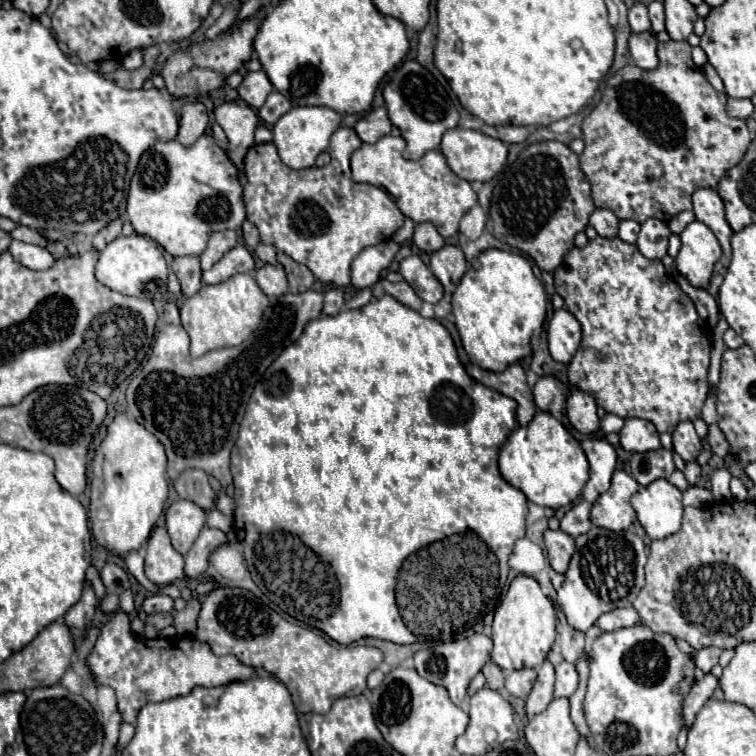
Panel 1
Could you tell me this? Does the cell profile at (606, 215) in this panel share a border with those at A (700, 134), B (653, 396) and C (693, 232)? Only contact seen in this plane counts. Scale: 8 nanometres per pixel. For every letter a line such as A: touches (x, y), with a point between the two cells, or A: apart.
A: touches (610, 211)
B: touches (605, 237)
C: apart

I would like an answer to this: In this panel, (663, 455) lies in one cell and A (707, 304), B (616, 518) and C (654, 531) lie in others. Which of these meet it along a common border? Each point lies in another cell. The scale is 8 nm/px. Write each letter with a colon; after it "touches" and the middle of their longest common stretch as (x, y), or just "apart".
A: apart
B: touches (634, 478)
C: touches (656, 479)

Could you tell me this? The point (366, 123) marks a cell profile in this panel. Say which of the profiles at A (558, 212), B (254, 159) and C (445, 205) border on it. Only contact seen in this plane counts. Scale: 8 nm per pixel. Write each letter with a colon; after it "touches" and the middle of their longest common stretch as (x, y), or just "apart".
A: apart
B: touches (356, 133)
C: touches (376, 140)

